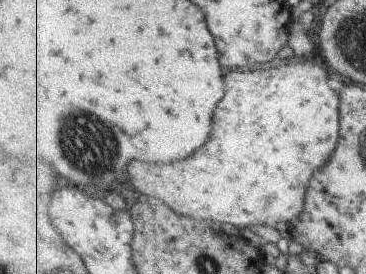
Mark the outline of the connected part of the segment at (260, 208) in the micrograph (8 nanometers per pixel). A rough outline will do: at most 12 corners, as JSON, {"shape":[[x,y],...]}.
{"shape":[[314,61],[230,71],[212,143],[138,191],[237,229],[292,223],[341,142]]}

